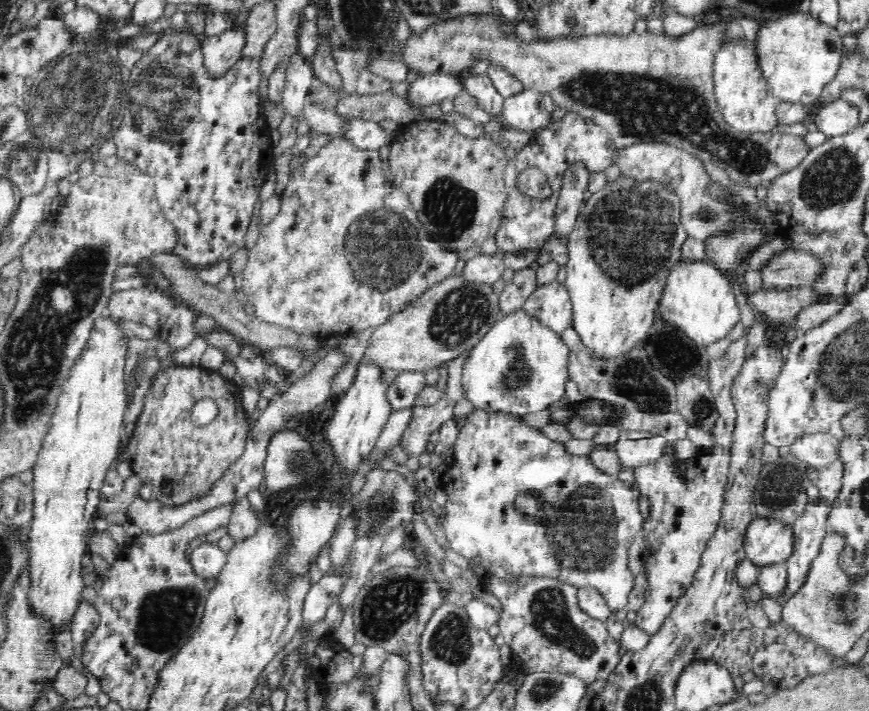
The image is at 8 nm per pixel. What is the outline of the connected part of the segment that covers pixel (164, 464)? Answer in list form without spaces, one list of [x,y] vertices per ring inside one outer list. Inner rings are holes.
[[[175,365],[158,372],[153,378],[144,400],[144,409],[129,438],[124,459],[128,460],[133,472],[143,485],[152,487],[153,498],[166,506],[180,506],[204,498],[227,474],[228,468],[244,454],[246,442],[250,438],[248,415],[242,407],[242,395],[232,381],[223,380],[217,371],[202,367],[182,367]],[[203,398],[212,398],[218,405],[218,416],[208,426],[196,426],[190,418],[194,404]]]

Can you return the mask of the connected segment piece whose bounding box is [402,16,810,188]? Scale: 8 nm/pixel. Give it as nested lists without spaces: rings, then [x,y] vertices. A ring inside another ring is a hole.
[[[458,16],[454,20],[446,20],[446,22],[438,22],[438,24],[432,24],[426,32],[422,32],[420,36],[411,36],[406,40],[404,48],[402,48],[402,58],[404,64],[408,70],[418,70],[419,74],[426,73],[450,73],[452,75],[462,76],[464,72],[470,70],[472,66],[478,64],[481,60],[490,60],[490,64],[500,63],[504,69],[508,69],[514,77],[520,79],[524,83],[525,89],[538,89],[540,91],[548,91],[554,99],[554,105],[564,107],[568,111],[578,113],[586,118],[592,119],[597,125],[604,127],[611,136],[611,139],[615,141],[615,145],[618,149],[630,146],[631,144],[638,144],[640,142],[664,142],[672,146],[684,149],[688,151],[692,156],[698,158],[702,163],[710,162],[714,164],[716,168],[724,170],[728,174],[728,178],[732,182],[743,186],[753,186],[759,188],[762,185],[768,186],[776,177],[781,174],[786,174],[792,167],[795,167],[803,158],[804,155],[810,150],[810,147],[804,141],[804,138],[799,136],[792,136],[789,133],[782,132],[768,132],[768,133],[756,133],[746,134],[744,132],[733,131],[726,124],[726,121],[722,118],[719,108],[717,107],[715,88],[714,88],[714,58],[716,52],[726,44],[726,40],[729,40],[728,36],[728,23],[732,21],[727,18],[716,24],[704,24],[698,23],[689,33],[683,34],[679,37],[673,37],[672,35],[643,33],[632,33],[626,36],[623,35],[593,35],[582,37],[563,37],[556,38],[550,42],[542,42],[537,39],[533,44],[522,42],[518,38],[509,38],[508,34],[504,34],[498,24],[492,20],[492,18],[476,18],[476,16]]]

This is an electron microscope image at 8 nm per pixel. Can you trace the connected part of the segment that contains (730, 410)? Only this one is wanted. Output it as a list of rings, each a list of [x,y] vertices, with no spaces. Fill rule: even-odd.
[[[745,330],[742,338],[732,342],[722,357],[710,359],[709,362],[709,383],[718,411],[718,418],[709,432],[714,436],[714,444],[686,462],[678,462],[674,441],[668,441],[660,458],[634,469],[639,490],[641,494],[648,496],[651,504],[650,514],[643,520],[640,532],[645,546],[641,568],[646,574],[649,590],[644,604],[636,614],[631,615],[630,622],[649,635],[660,630],[677,600],[689,587],[701,565],[707,542],[714,536],[720,522],[737,417],[732,400],[732,386],[746,360],[744,350],[748,345],[748,332],[749,330]]]

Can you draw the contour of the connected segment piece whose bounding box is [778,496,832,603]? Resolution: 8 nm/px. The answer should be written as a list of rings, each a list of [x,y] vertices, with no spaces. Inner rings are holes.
[[[824,497],[808,501],[803,512],[791,525],[794,531],[794,552],[788,558],[788,586],[784,596],[778,598],[784,602],[790,598],[804,582],[812,559],[819,553],[823,538],[827,535],[828,514],[831,503]]]

